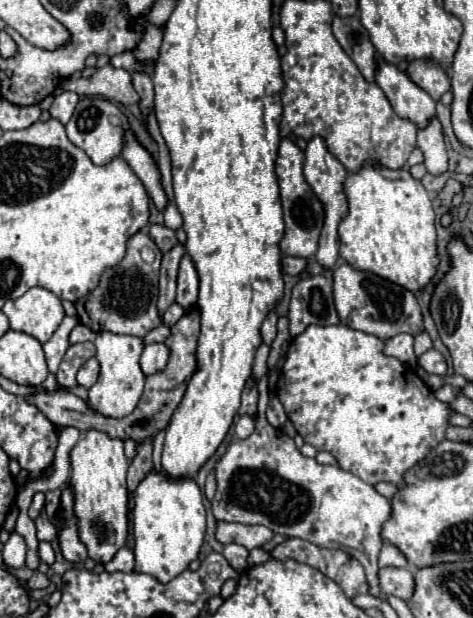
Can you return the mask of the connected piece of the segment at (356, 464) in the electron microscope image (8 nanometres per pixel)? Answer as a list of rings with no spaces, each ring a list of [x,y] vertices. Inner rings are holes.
[[[312,324],[302,334],[292,338],[276,392],[288,418],[306,444],[334,454],[342,470],[352,472],[372,486],[380,480],[402,486],[402,474],[418,460],[426,458],[428,452],[444,440],[450,408],[448,404],[436,400],[414,371],[406,370],[400,360],[384,356],[382,348],[384,342],[380,338],[352,330],[344,324]]]

